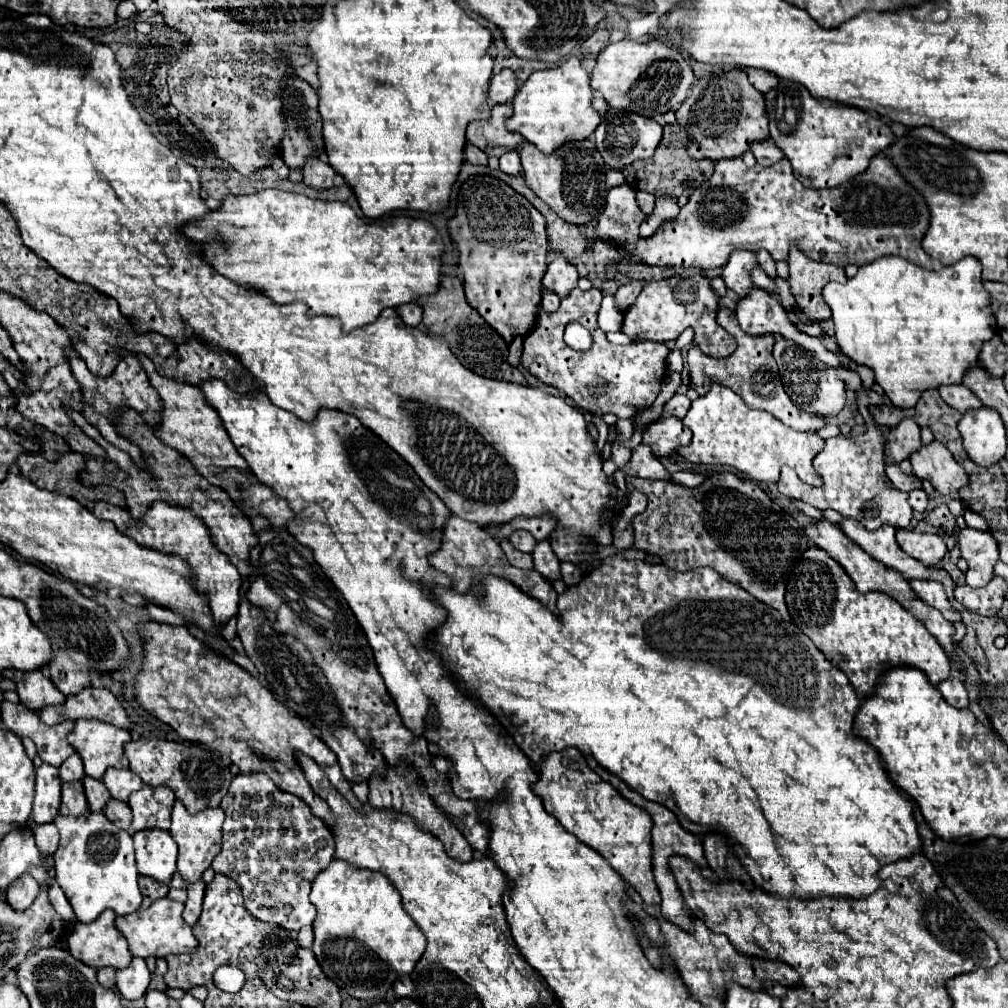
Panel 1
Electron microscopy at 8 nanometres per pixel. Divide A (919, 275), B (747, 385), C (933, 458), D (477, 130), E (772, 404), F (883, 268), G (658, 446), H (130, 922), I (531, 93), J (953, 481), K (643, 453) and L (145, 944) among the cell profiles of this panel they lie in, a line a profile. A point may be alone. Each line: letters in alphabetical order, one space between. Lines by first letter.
A F
B E
C J
D
G
H L
I
K

